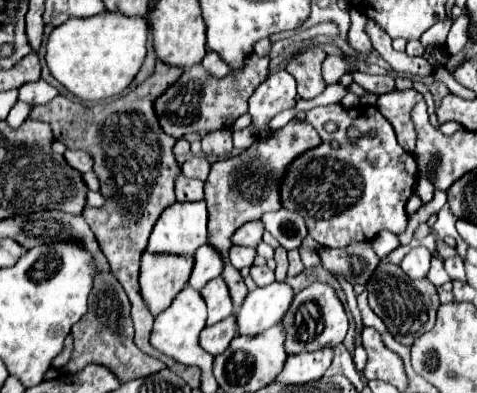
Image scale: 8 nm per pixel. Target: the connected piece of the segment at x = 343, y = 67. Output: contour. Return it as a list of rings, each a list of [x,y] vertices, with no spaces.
[[[330,54],[326,60],[324,60],[324,66],[322,66],[322,76],[326,80],[326,84],[336,84],[340,82],[340,78],[348,72],[356,72],[356,64],[350,62],[344,54]]]

